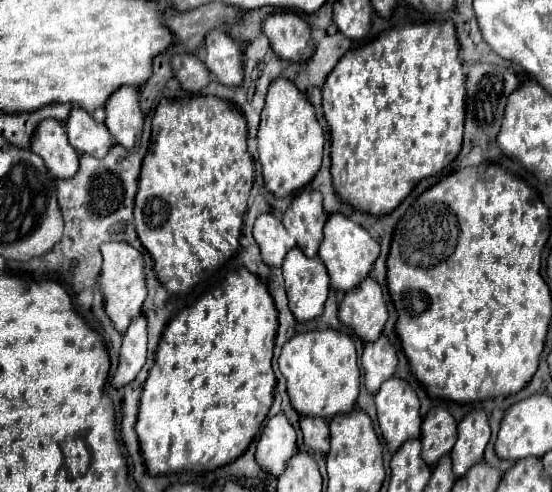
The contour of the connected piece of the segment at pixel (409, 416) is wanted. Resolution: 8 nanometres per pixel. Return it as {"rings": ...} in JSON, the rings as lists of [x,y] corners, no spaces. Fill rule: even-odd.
{"rings":[[[398,376],[386,380],[376,392],[376,408],[378,426],[392,452],[408,438],[420,436],[420,400],[406,380]]]}

